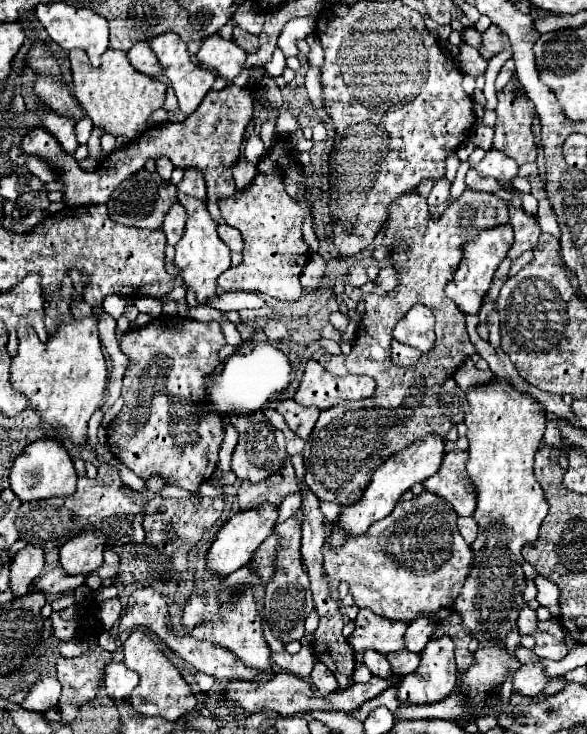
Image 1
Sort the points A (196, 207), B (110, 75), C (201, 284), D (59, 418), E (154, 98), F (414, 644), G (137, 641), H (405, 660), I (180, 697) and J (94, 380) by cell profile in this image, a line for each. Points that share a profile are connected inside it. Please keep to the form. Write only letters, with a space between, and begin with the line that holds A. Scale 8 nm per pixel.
A C
B E
D J
F
G I
H

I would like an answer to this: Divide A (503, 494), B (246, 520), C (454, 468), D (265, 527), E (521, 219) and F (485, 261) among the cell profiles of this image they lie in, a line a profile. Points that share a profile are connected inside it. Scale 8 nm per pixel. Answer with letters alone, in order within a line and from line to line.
A
B D
C
E
F

